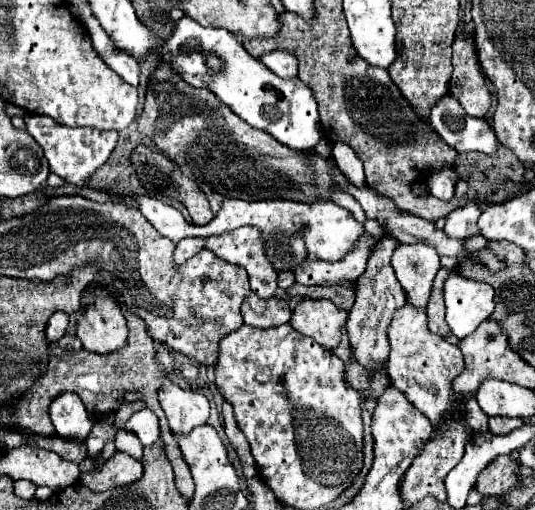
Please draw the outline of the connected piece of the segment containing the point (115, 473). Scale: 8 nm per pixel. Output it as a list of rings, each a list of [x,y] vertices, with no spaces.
[[[115,450],[111,458],[107,458],[103,464],[97,466],[97,470],[83,472],[81,482],[93,492],[103,492],[115,486],[131,484],[141,476],[143,476],[143,464],[131,458],[129,454]]]

